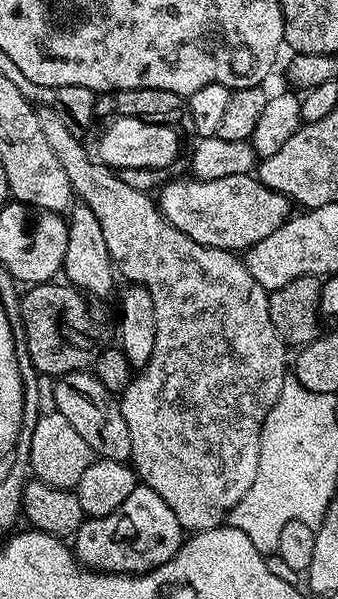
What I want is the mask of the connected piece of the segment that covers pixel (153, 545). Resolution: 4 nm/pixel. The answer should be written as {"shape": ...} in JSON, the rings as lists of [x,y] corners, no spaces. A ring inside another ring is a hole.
{"shape":[[[137,484],[119,508],[110,516],[88,518],[74,536],[74,553],[81,566],[105,574],[147,574],[166,564],[178,552],[186,537],[178,524],[178,516],[170,512],[166,500],[154,488]]]}

